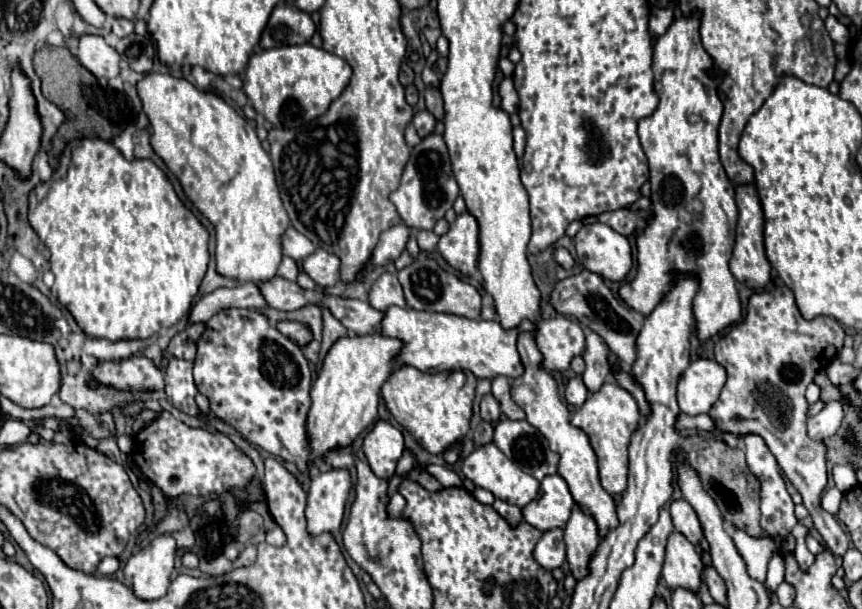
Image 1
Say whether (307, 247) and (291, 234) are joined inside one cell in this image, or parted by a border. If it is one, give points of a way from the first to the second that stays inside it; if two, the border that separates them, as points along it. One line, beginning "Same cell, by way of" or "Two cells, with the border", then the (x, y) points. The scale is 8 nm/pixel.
Same cell, by way of (299, 242)

